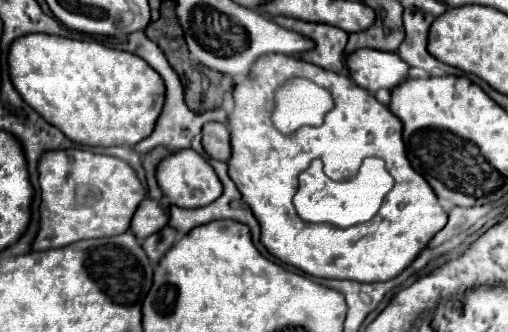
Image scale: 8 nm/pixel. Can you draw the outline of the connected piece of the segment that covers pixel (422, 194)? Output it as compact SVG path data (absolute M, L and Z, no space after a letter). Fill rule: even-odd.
M284 54L258 58L248 78L234 88L230 126L232 156L228 160L228 174L260 222L260 242L272 256L310 276L356 282L392 280L420 256L448 220L434 190L406 160L402 122L368 90L356 86L344 74L328 72L302 58ZM290 78L308 78L332 94L334 108L326 114L322 126L304 126L296 130L296 134L280 134L280 130L272 126L276 90ZM368 156L382 158L390 174L396 172L396 184L388 198L384 198L380 212L372 220L352 228L302 222L292 206L298 174L306 170L314 158L320 158L326 176L344 180L350 178L354 170L360 168L360 160Z

